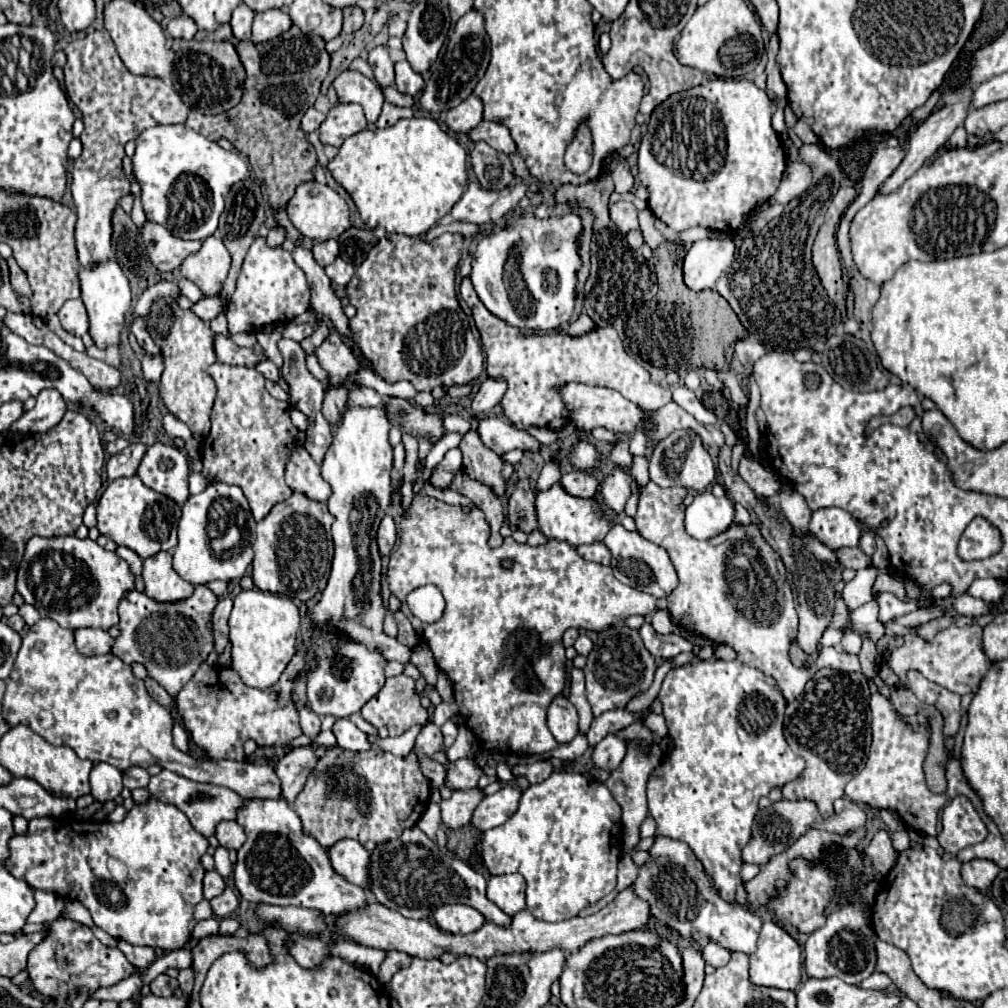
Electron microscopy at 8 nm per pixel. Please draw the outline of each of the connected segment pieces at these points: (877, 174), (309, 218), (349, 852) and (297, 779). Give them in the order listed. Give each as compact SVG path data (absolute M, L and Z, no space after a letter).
M878 147L866 167L866 173L862 177L862 187L858 197L850 203L850 207L844 211L838 227L838 249L842 253L844 269L852 269L852 255L850 255L850 241L848 241L848 227L852 217L872 199L878 195L880 185L896 171L896 167L902 163L904 151L900 147Z
M306 181L296 187L292 199L286 205L288 217L294 223L294 227L302 233L302 237L308 237L312 241L326 241L340 237L346 229L352 227L348 217L348 205L346 201L328 185L322 185L318 181Z
M340 839L340 841L336 841L330 847L328 855L330 855L330 861L332 861L336 873L342 873L342 877L346 877L348 881L354 881L356 885L362 885L364 889L368 889L368 885L366 885L366 865L370 861L370 853L356 839Z
M302 745L288 751L282 759L278 759L276 775L282 781L282 797L294 805L296 795L304 789L306 779L316 769L318 751L314 745Z

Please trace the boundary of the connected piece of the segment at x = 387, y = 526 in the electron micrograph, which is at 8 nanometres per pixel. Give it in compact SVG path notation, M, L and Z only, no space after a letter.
M384 515L380 529L378 529L378 535L376 535L376 541L378 541L382 555L388 555L392 551L394 541L396 541L396 527L394 527L394 519L390 515Z

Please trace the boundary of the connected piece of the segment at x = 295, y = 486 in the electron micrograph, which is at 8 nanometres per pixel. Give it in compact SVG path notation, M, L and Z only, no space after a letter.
M296 447L286 465L286 483L292 491L304 493L312 501L326 503L332 489L320 475L320 465L304 447Z

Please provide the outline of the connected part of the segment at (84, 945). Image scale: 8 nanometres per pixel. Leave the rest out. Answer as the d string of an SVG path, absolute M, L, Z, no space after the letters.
M58 917L50 925L50 935L32 949L28 957L28 973L34 983L34 987L44 993L70 993L72 989L84 989L84 991L96 991L100 987L112 987L120 983L122 979L130 977L136 969L128 963L124 953L120 949L108 949L104 947L90 927L78 925L76 921Z

